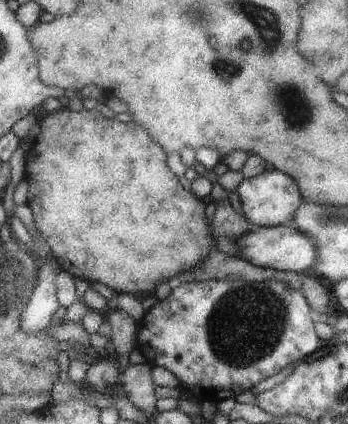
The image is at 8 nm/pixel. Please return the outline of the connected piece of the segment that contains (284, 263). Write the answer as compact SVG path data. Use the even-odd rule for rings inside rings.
M278 225L270 227L258 227L258 230L246 232L240 236L240 259L250 262L259 268L273 269L281 272L309 274L310 266L314 260L318 260L318 250L314 250L314 240L302 234L302 230L294 230L290 226Z

